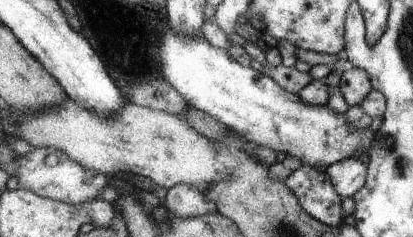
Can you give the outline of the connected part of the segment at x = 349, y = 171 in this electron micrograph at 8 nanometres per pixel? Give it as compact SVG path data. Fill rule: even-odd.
M356 157L330 165L325 173L330 177L334 190L342 199L354 197L365 187L365 181L368 179L367 165Z

